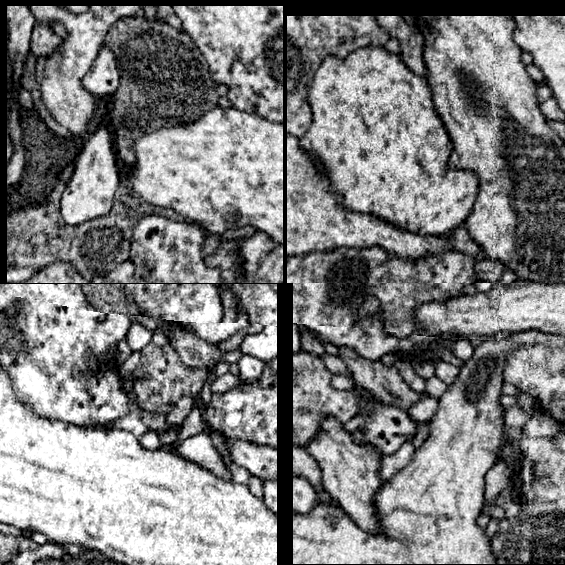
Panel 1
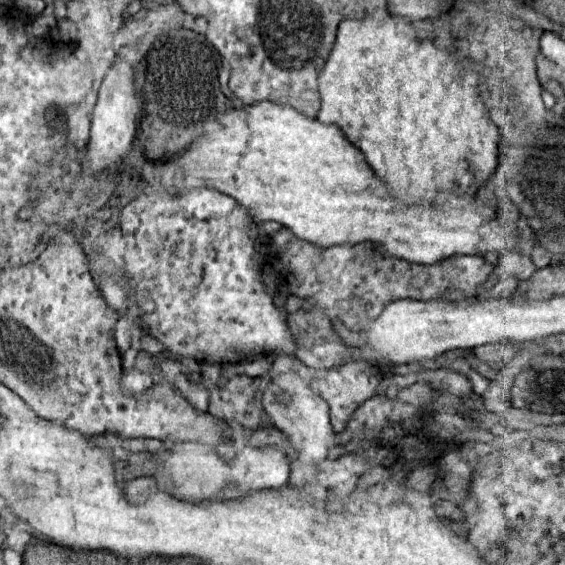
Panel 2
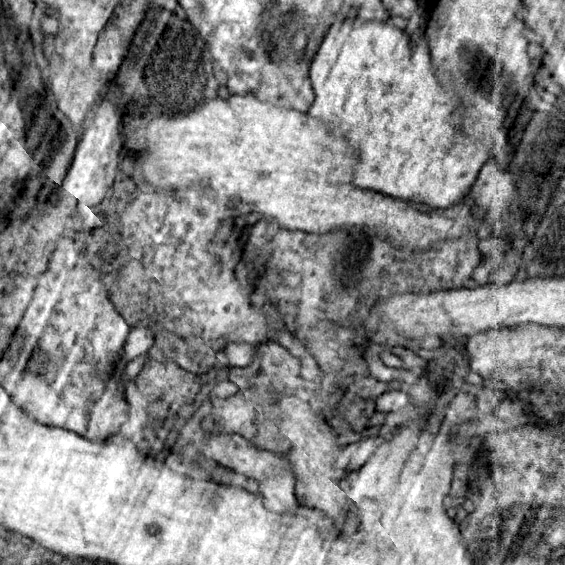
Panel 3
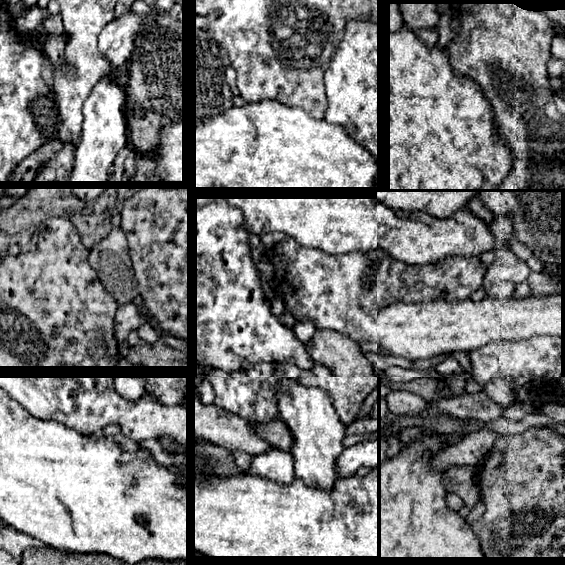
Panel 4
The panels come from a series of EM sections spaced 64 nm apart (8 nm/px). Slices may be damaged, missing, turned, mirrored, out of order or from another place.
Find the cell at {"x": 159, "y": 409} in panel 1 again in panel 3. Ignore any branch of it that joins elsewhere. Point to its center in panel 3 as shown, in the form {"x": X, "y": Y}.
{"x": 169, "y": 388}

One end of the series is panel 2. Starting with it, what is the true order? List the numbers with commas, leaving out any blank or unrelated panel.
2, 4, 3, 1

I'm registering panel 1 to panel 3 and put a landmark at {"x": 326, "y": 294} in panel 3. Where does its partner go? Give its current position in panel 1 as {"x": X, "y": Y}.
{"x": 329, "y": 300}

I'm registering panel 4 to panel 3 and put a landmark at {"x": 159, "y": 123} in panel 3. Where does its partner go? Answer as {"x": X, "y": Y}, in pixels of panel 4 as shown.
{"x": 160, "y": 124}

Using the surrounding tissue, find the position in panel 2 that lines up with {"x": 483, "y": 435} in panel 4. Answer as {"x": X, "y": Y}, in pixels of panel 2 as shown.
{"x": 479, "y": 444}

